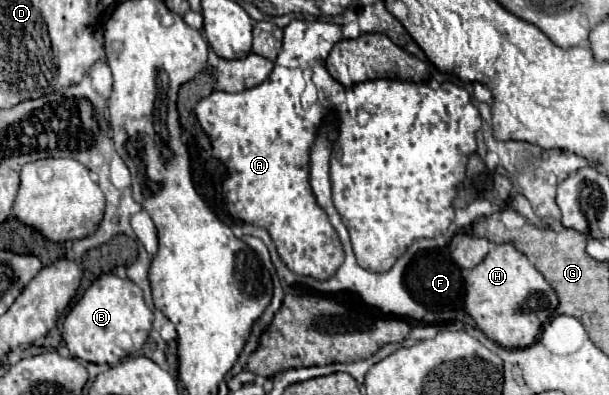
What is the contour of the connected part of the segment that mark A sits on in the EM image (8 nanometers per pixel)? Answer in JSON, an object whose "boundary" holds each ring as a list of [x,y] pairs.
{"boundary":[[[305,19],[291,21],[285,27],[283,47],[275,59],[275,67],[267,81],[239,93],[213,91],[209,97],[201,99],[195,107],[197,121],[211,139],[213,155],[221,159],[221,163],[227,167],[229,173],[229,177],[225,177],[223,181],[223,195],[229,213],[237,220],[265,227],[273,243],[277,245],[281,261],[293,273],[303,277],[317,277],[319,281],[333,277],[333,273],[339,269],[343,261],[343,251],[341,243],[337,241],[335,229],[329,225],[329,219],[325,217],[325,209],[317,205],[317,199],[313,197],[309,185],[309,153],[317,129],[323,121],[323,111],[303,111],[301,94],[304,87],[302,82],[297,82],[296,74],[297,68],[313,69],[323,65],[333,45],[343,39],[341,29],[343,29],[341,25],[325,21],[305,21]]]}

